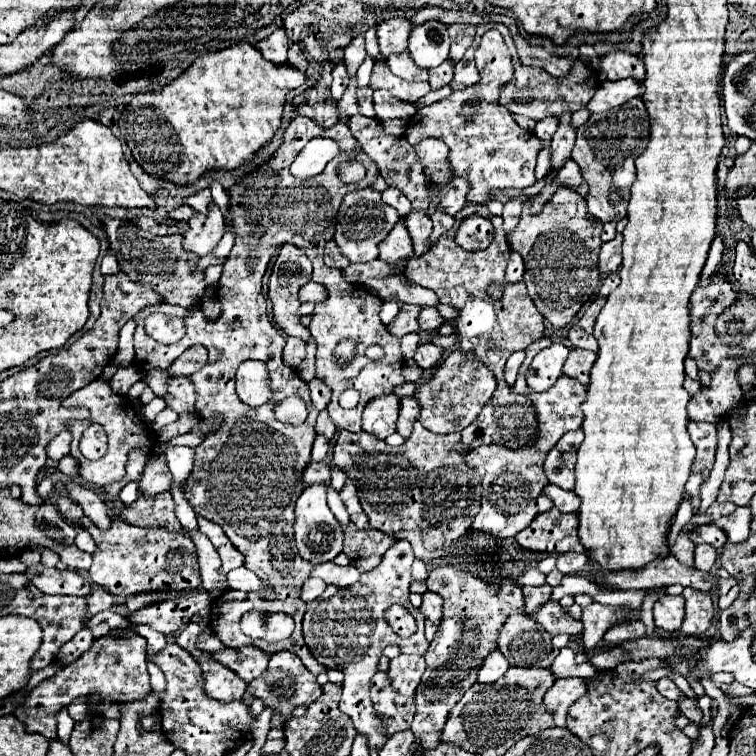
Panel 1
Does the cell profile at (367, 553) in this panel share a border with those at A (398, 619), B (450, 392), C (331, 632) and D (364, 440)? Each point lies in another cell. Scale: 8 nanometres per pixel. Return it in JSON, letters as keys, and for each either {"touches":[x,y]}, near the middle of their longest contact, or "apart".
{"A":"apart","B":"apart","C":{"touches":[380,561]},"D":{"touches":[386,532]}}

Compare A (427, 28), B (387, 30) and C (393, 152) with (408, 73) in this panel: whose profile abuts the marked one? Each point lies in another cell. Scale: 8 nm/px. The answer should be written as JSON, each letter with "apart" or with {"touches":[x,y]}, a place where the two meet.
{"A":{"touches":[414,63]},"B":{"touches":[395,53]},"C":"apart"}

